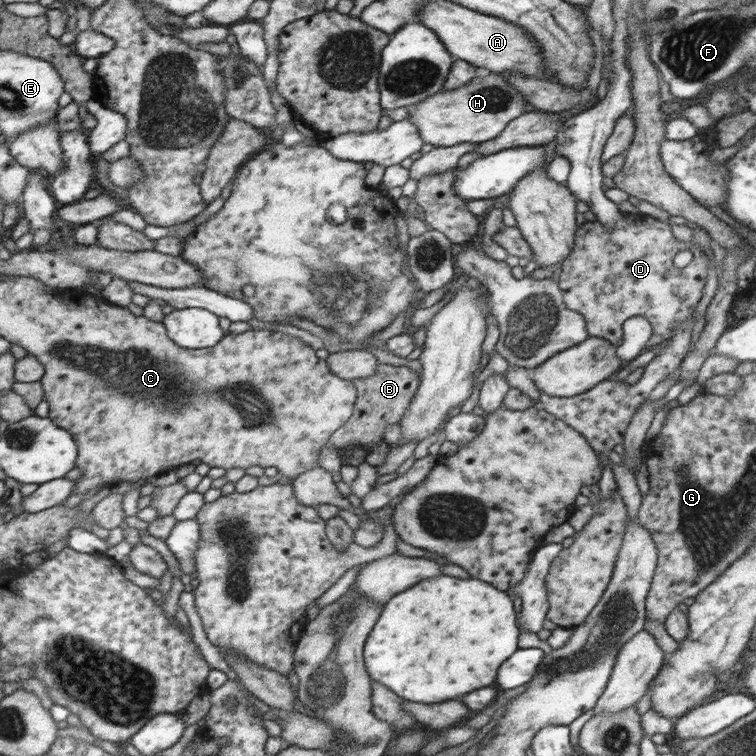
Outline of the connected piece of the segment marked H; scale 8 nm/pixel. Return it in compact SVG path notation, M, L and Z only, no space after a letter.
M490 73L485 78L473 78L461 88L444 90L419 103L407 106L409 118L416 126L421 141L432 147L451 147L459 142L481 142L496 139L501 131L523 112L523 97L519 90L513 89L504 77Z

